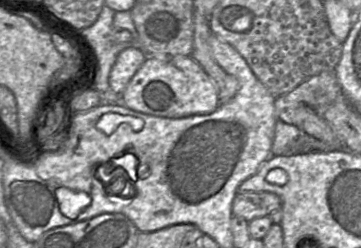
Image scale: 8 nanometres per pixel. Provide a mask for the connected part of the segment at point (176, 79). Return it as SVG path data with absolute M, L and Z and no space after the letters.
M148 56L121 94L127 108L157 117L183 118L213 113L220 105L217 87L192 57Z

